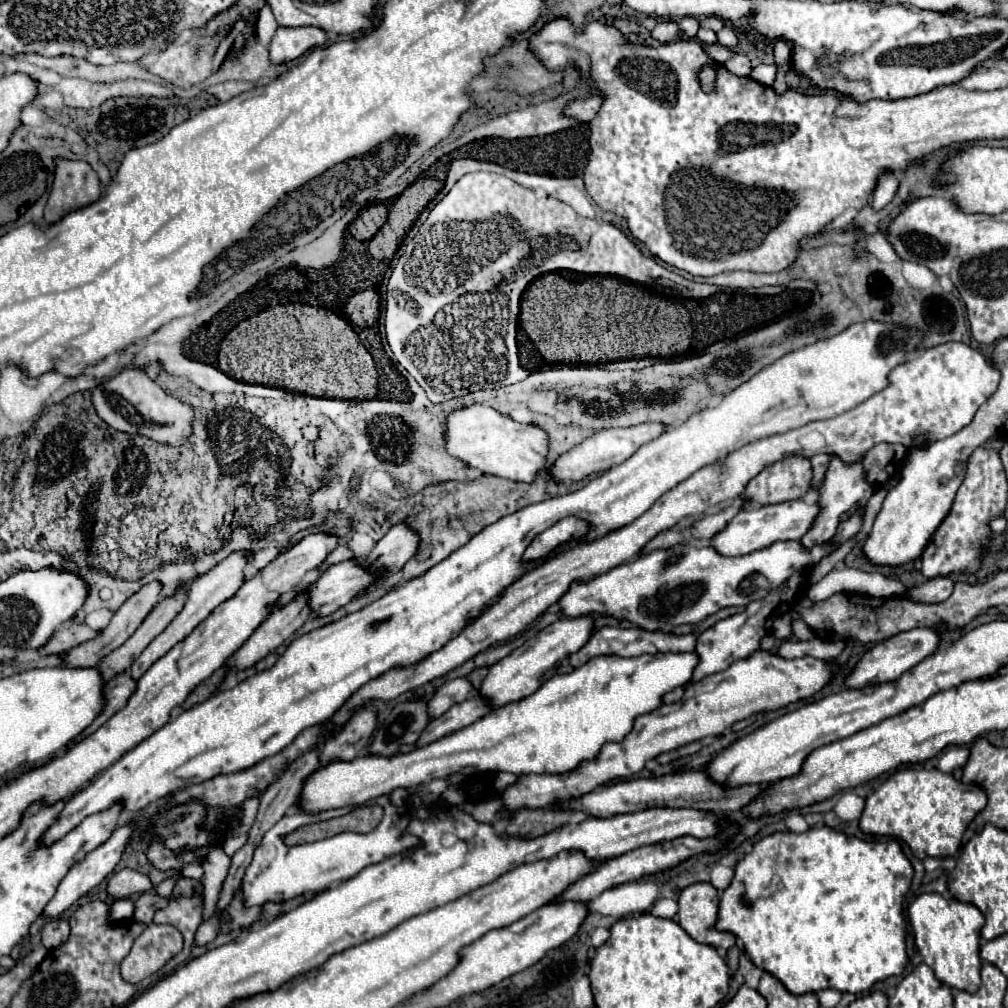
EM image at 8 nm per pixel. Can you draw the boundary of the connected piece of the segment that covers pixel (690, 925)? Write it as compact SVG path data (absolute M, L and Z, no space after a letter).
M709 882L687 886L679 894L679 924L697 942L715 948L731 948L735 936L731 932L715 930L719 908L719 892Z

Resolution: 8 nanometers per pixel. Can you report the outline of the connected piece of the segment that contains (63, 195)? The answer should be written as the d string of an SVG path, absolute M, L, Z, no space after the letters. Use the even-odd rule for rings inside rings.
M55 162L55 180L49 202L45 206L45 222L53 224L57 218L65 216L69 210L87 206L101 196L99 178L87 162ZM79 170L79 176L77 176Z

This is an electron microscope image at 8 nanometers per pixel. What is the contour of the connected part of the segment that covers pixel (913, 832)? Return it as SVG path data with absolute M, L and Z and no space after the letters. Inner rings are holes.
M907 767L891 774L879 790L867 796L859 826L865 834L893 836L907 842L919 860L947 858L959 852L963 832L985 804L987 794L977 784L963 784L937 768Z

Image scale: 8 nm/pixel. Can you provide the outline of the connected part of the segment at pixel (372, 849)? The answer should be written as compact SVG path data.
M379 796L375 800L371 800L371 804L379 804L383 808L383 820L381 824L369 832L369 834L357 834L357 832L341 832L337 836L313 842L313 844L301 844L301 846L291 846L287 848L283 844L283 838L297 830L301 824L305 822L319 822L325 818L331 818L331 810L327 812L319 812L319 814L305 814L301 810L297 812L289 812L285 814L285 818L281 818L281 822L277 822L277 826L273 826L273 830L269 830L261 844L257 846L255 854L253 854L253 862L249 864L243 884L241 884L241 892L243 892L243 904L247 908L251 906L263 906L267 902L285 902L303 894L317 894L327 890L329 886L333 886L335 882L345 882L349 878L353 878L355 874L359 874L365 866L369 864L377 864L393 854L405 852L413 846L419 844L419 838L415 836L403 836L405 826L409 824L409 812L405 810L405 806L395 808L389 802L389 796Z

